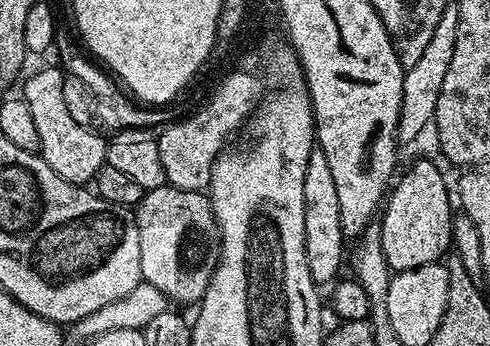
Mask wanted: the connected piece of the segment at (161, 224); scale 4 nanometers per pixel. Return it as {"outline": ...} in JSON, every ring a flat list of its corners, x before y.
{"outline":[[167,183,163,187,146,192,145,198,135,207,135,220,139,229,142,278,164,293,170,302,178,301,181,305,189,305,192,301,193,304,200,302,205,296,214,270,212,264,201,264,209,257,209,241,216,242,219,237,209,198,197,195,195,189,176,189]]}

